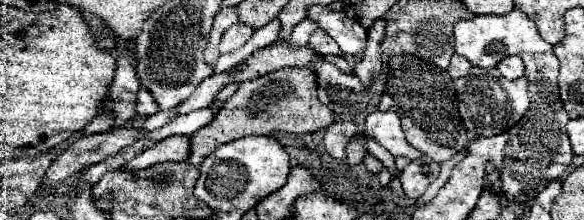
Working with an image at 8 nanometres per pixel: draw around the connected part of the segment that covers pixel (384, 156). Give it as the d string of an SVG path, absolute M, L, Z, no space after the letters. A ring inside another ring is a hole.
M366 132L362 135L367 140L367 152L380 160L392 175L399 175L395 169L393 156L383 147L381 147L375 140L373 140Z

